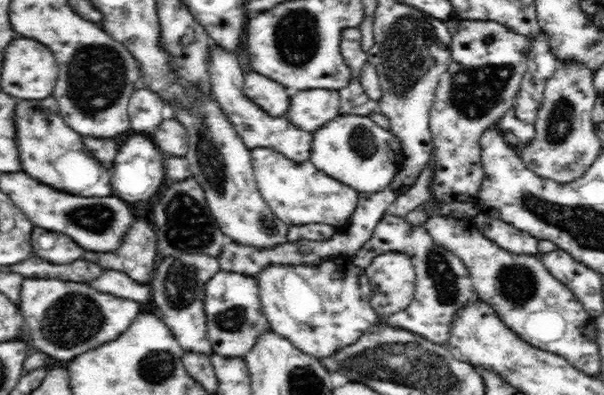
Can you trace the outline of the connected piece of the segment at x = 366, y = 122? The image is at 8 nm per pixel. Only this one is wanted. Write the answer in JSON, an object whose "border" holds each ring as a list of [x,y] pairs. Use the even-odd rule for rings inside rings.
{"border":[[[337,115],[313,133],[309,160],[317,170],[351,186],[357,193],[383,192],[403,163],[402,146],[391,130],[385,130],[367,115]]]}

